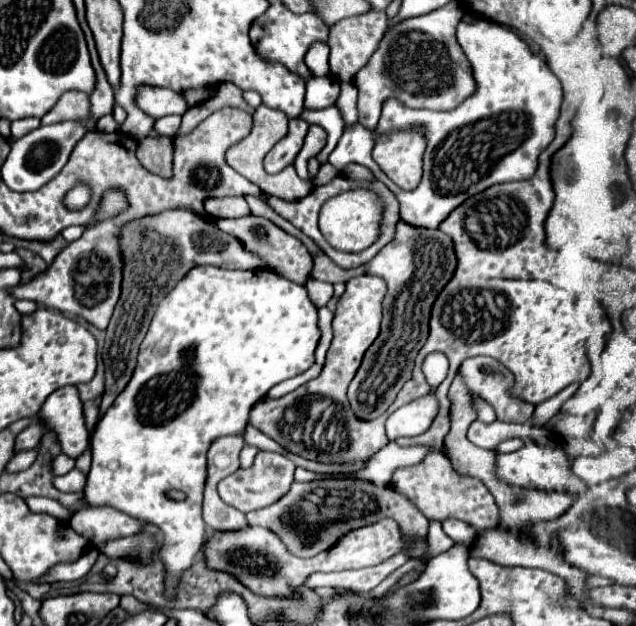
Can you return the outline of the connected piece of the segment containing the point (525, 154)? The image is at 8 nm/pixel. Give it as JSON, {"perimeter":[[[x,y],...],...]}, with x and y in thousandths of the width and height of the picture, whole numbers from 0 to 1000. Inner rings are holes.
{"perimeter":[[[756,29],[747,35],[725,35],[719,42],[719,67],[741,99],[750,141],[715,176],[649,176],[631,169],[634,163],[624,157],[608,157],[602,163],[593,204],[596,211],[640,204],[646,198],[668,198],[675,204],[665,288],[653,304],[637,307],[605,281],[605,275],[583,252],[583,211],[564,196],[539,204],[539,217],[517,249],[517,259],[530,272],[539,272],[552,259],[586,272],[590,284],[605,291],[605,297],[624,310],[631,348],[649,361],[687,364],[709,335],[731,323],[731,316],[753,310],[775,294],[825,288],[838,281],[851,240],[860,236],[860,230],[869,224],[873,192],[879,185],[885,157],[882,131],[863,112],[860,99],[841,89],[832,73],[807,51]],[[684,252],[687,294],[681,275]]]}

